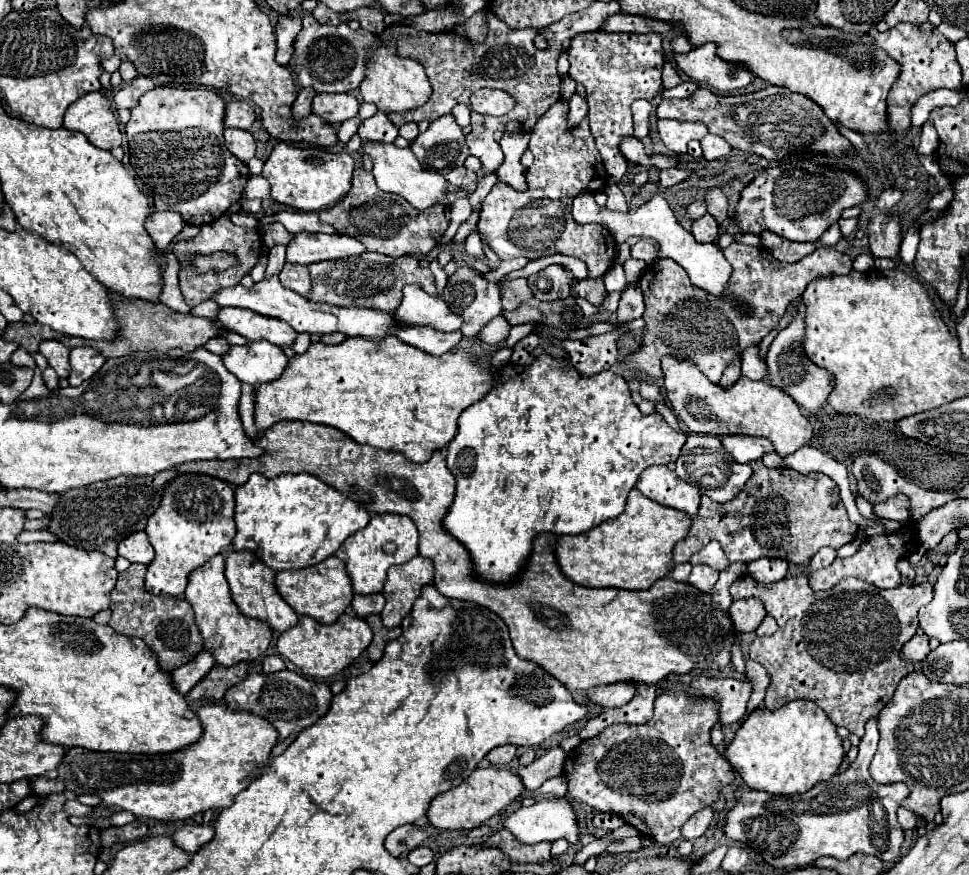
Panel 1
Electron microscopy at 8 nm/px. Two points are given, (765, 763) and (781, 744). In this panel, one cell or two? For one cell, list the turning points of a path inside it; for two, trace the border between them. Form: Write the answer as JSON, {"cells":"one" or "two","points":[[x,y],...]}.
{"cells":"one","points":[[766,756]]}

